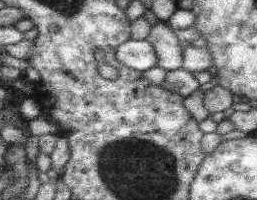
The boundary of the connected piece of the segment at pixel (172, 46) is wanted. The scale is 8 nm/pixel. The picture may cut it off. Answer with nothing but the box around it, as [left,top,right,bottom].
[144,20,183,71]

